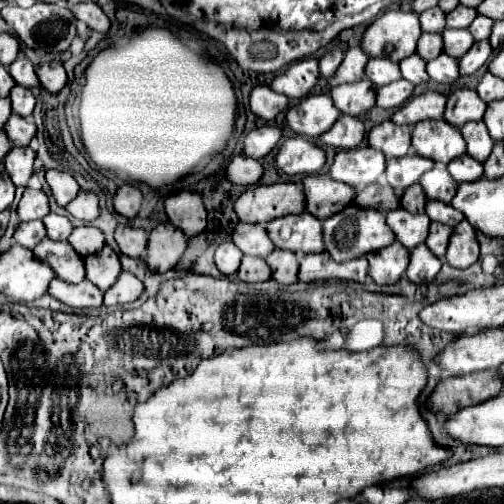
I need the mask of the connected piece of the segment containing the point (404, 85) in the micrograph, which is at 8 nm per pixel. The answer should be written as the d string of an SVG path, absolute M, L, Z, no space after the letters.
M397 80L393 84L381 86L377 88L377 104L379 108L399 108L403 102L409 100L411 92L413 92L413 84L409 84L407 80Z

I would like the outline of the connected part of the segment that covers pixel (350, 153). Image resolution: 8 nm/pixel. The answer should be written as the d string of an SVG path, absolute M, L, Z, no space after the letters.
M373 148L339 150L329 168L333 180L345 182L351 188L365 188L381 178L385 172L385 156Z

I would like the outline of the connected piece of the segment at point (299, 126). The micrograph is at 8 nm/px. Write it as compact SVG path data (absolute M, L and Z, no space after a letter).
M317 94L301 98L297 104L289 106L285 120L295 134L317 140L317 136L327 132L339 116L341 112L333 108L329 94Z

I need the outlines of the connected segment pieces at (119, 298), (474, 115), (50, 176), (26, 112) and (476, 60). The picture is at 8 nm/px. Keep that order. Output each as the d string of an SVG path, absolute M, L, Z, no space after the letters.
M121 272L117 282L103 292L103 306L115 306L115 304L129 304L137 300L143 292L143 282L135 278L131 272Z
M467 88L455 90L447 98L443 120L453 124L455 128L461 128L471 120L481 120L485 114L485 108L487 104L477 96L475 90L467 90Z
M47 170L45 180L47 180L47 184L53 192L53 198L59 206L67 206L81 190L71 174L65 174L65 172L59 172L59 170Z
M13 86L9 98L11 98L11 108L13 108L13 112L17 112L17 114L23 116L23 118L29 118L29 116L31 116L31 112L33 112L33 108L35 108L35 96L33 96L33 92L31 92L29 88Z
M487 40L483 42L475 42L469 52L465 52L463 58L459 58L459 74L461 76L469 76L469 74L475 74L485 62L487 58L491 56L491 46Z

